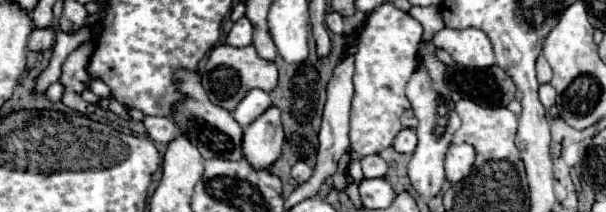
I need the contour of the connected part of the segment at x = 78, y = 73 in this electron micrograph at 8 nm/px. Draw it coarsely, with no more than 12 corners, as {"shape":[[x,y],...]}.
{"shape":[[93,42],[71,52],[59,82],[65,86],[61,102],[79,114],[93,114],[79,92],[89,86],[85,66]]}

